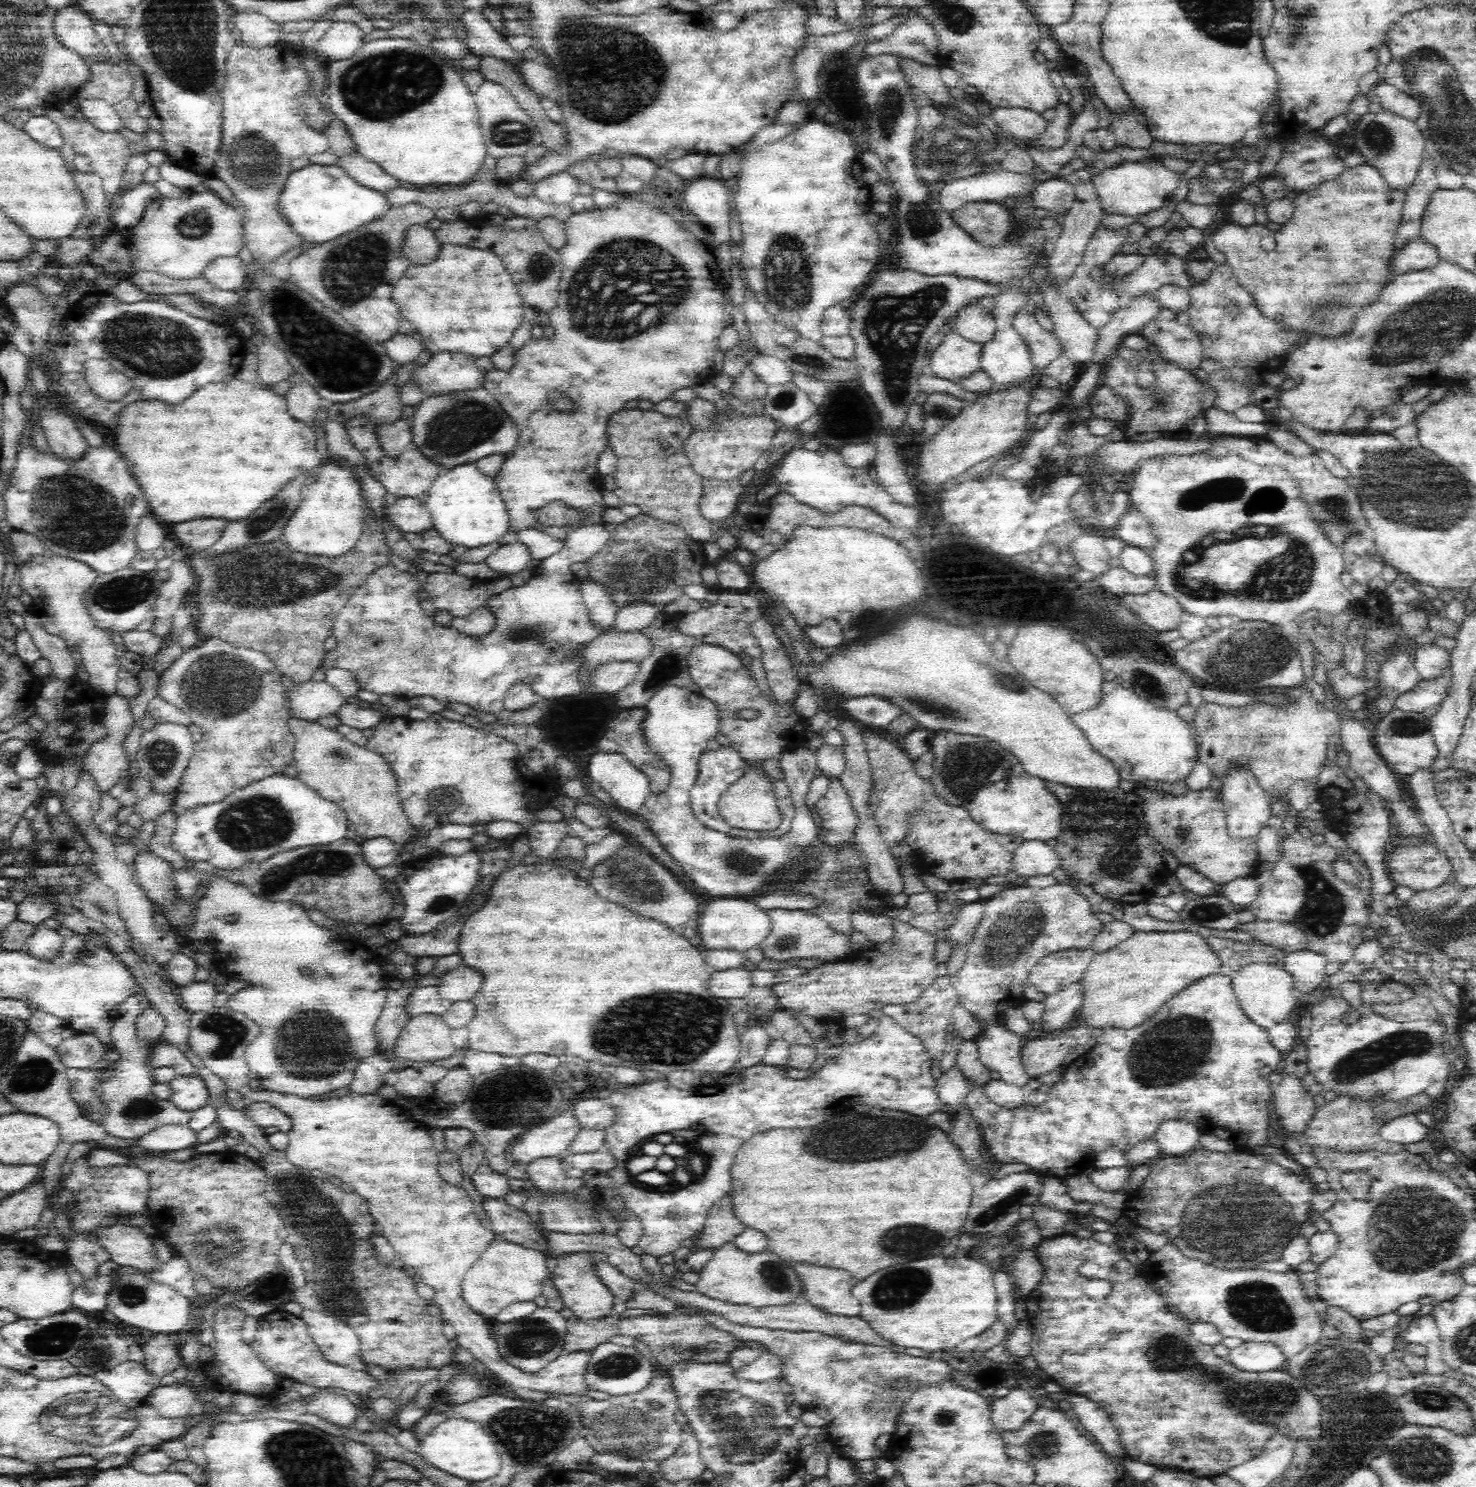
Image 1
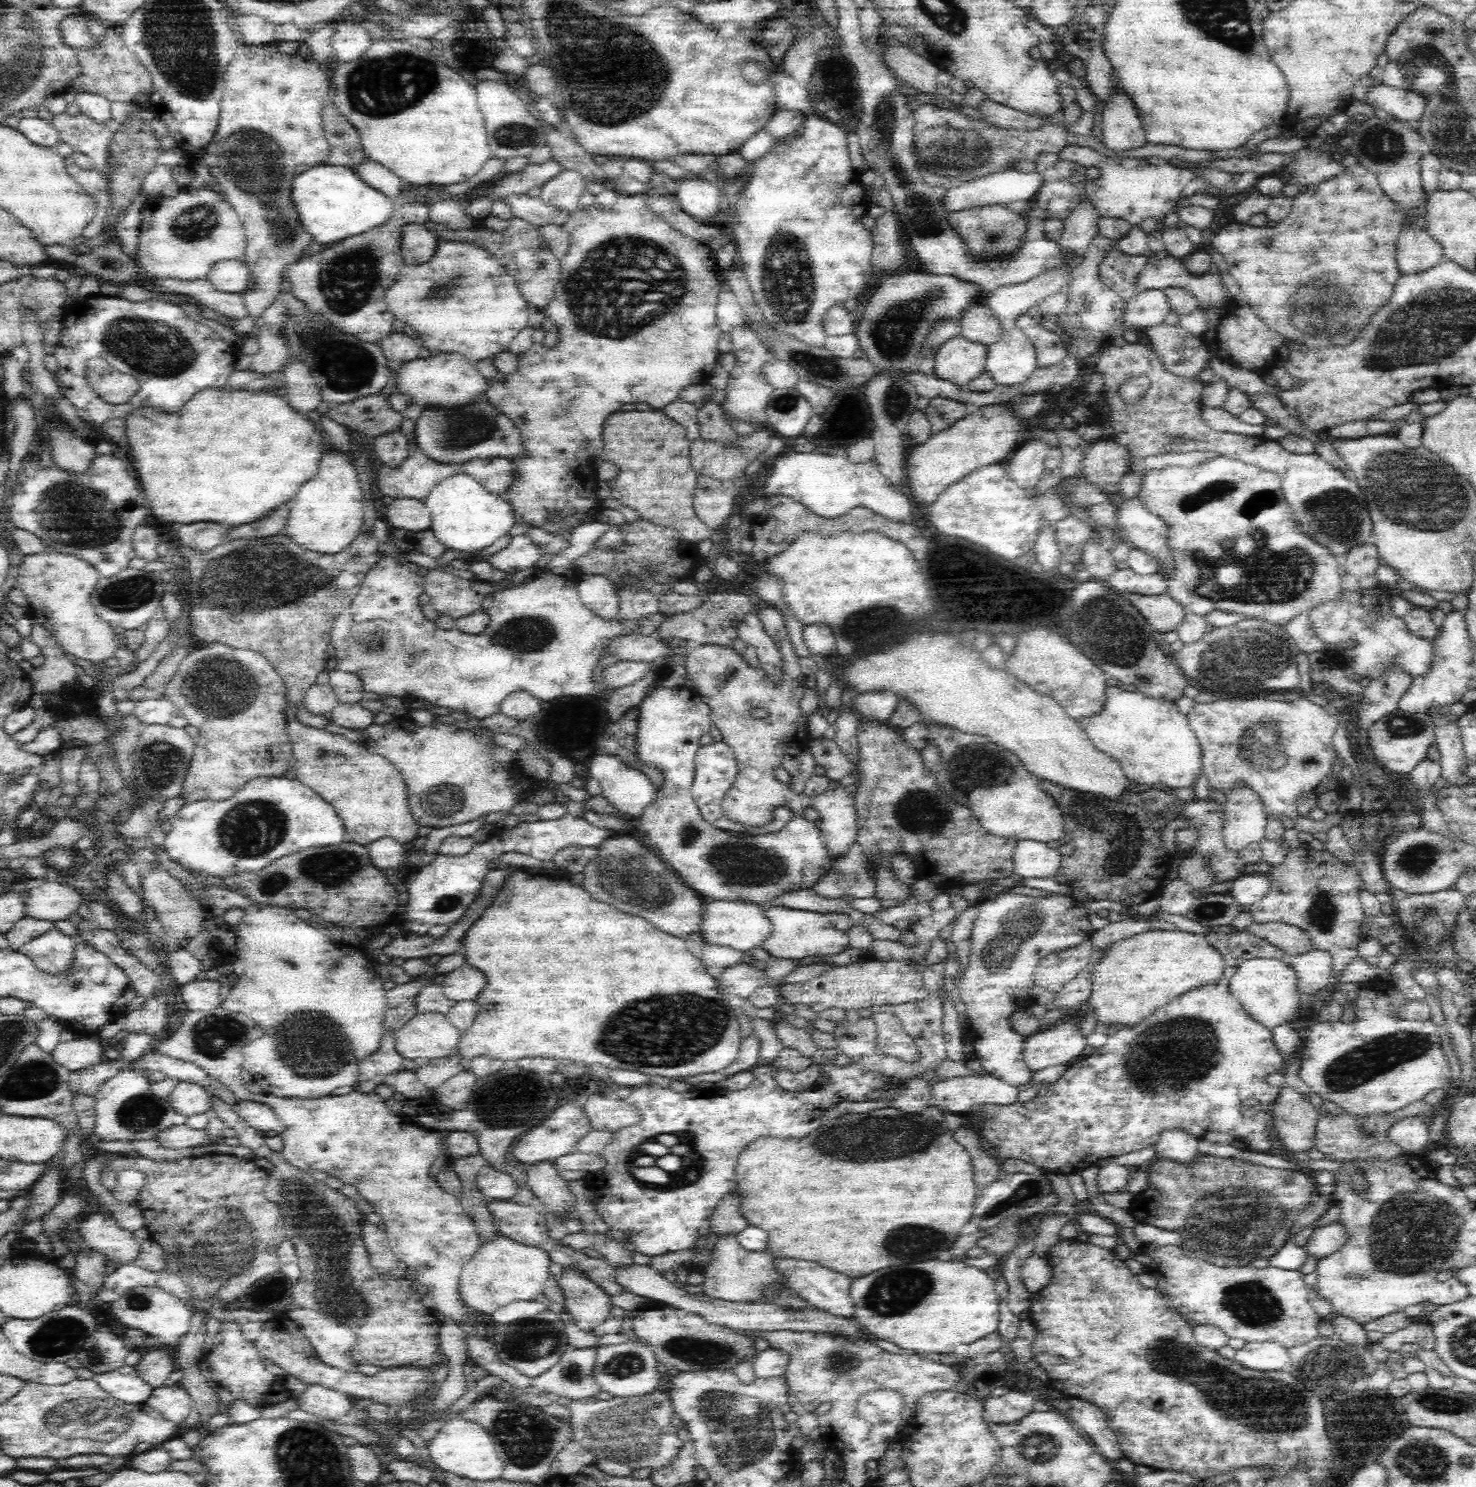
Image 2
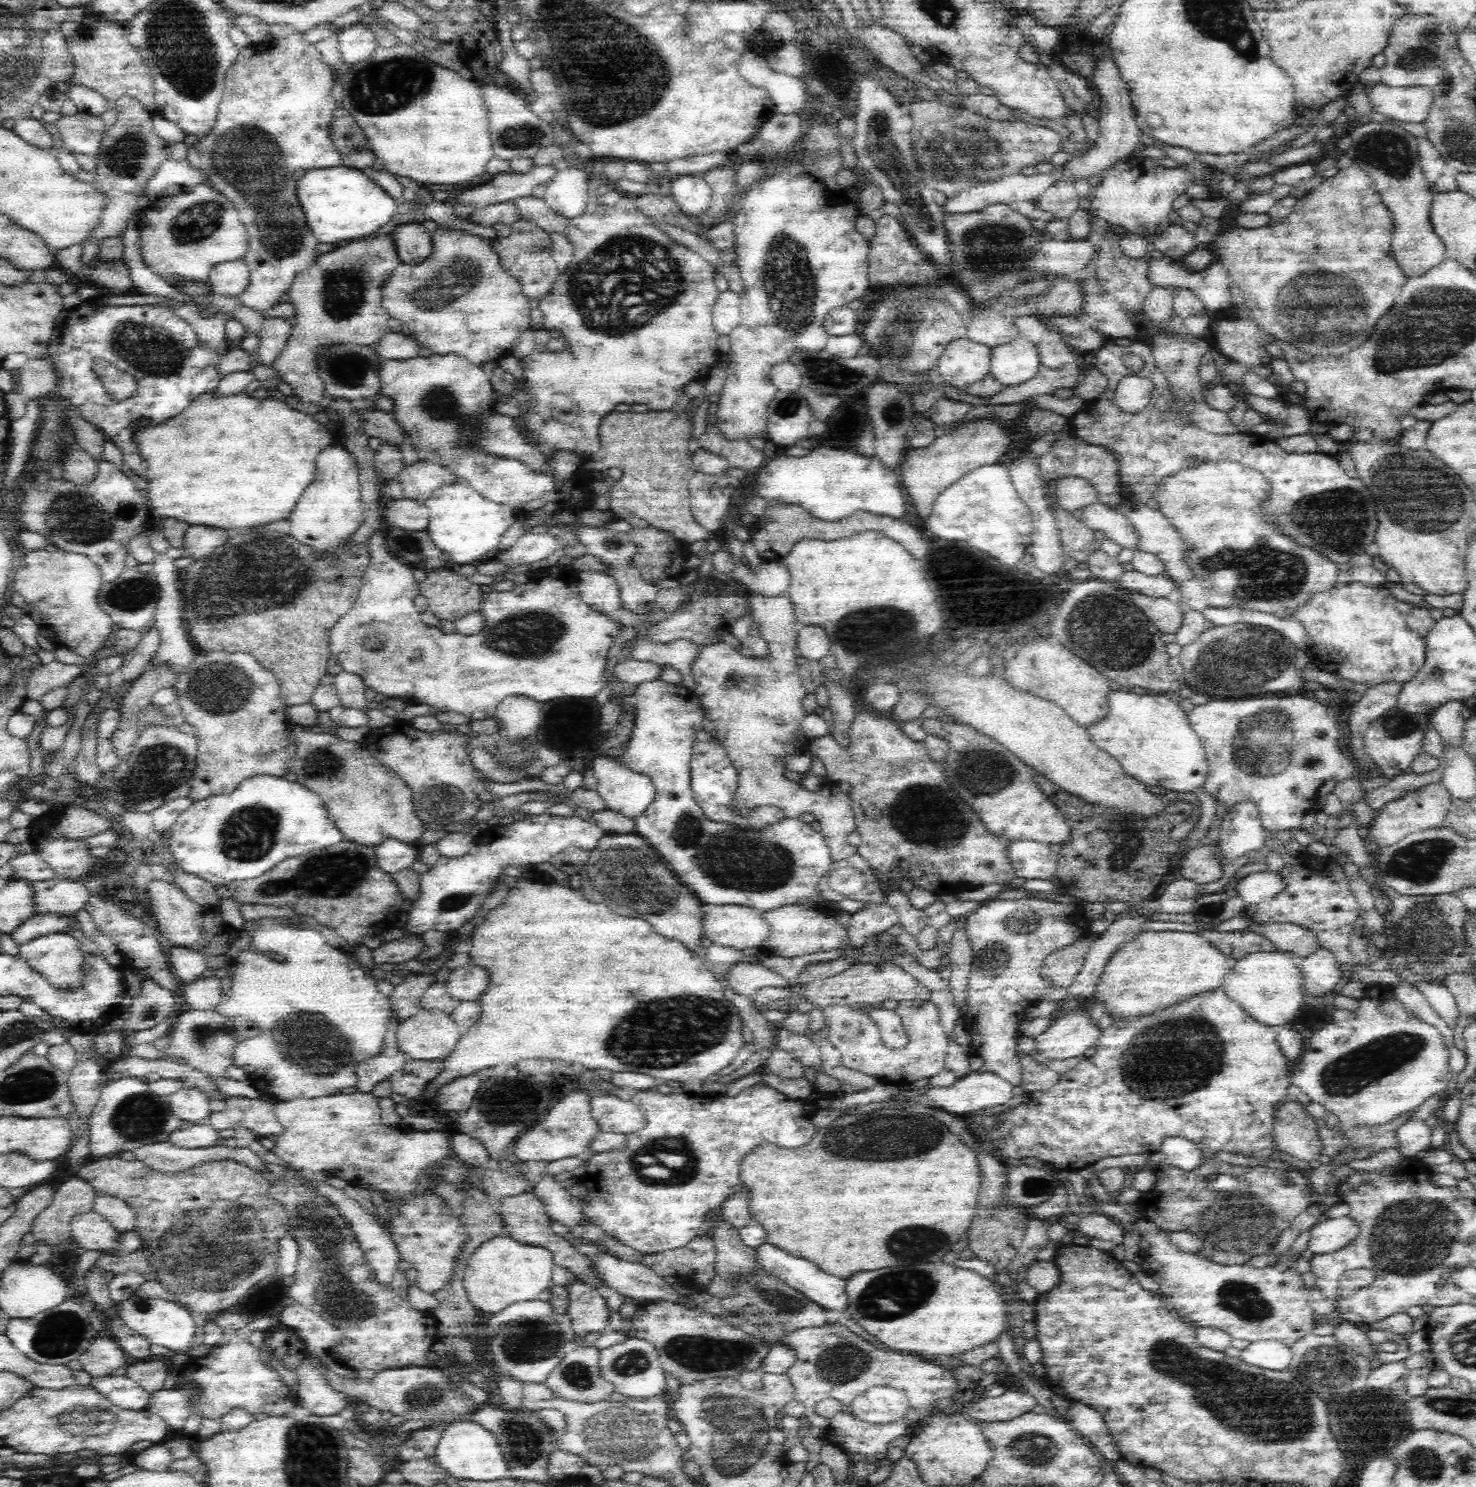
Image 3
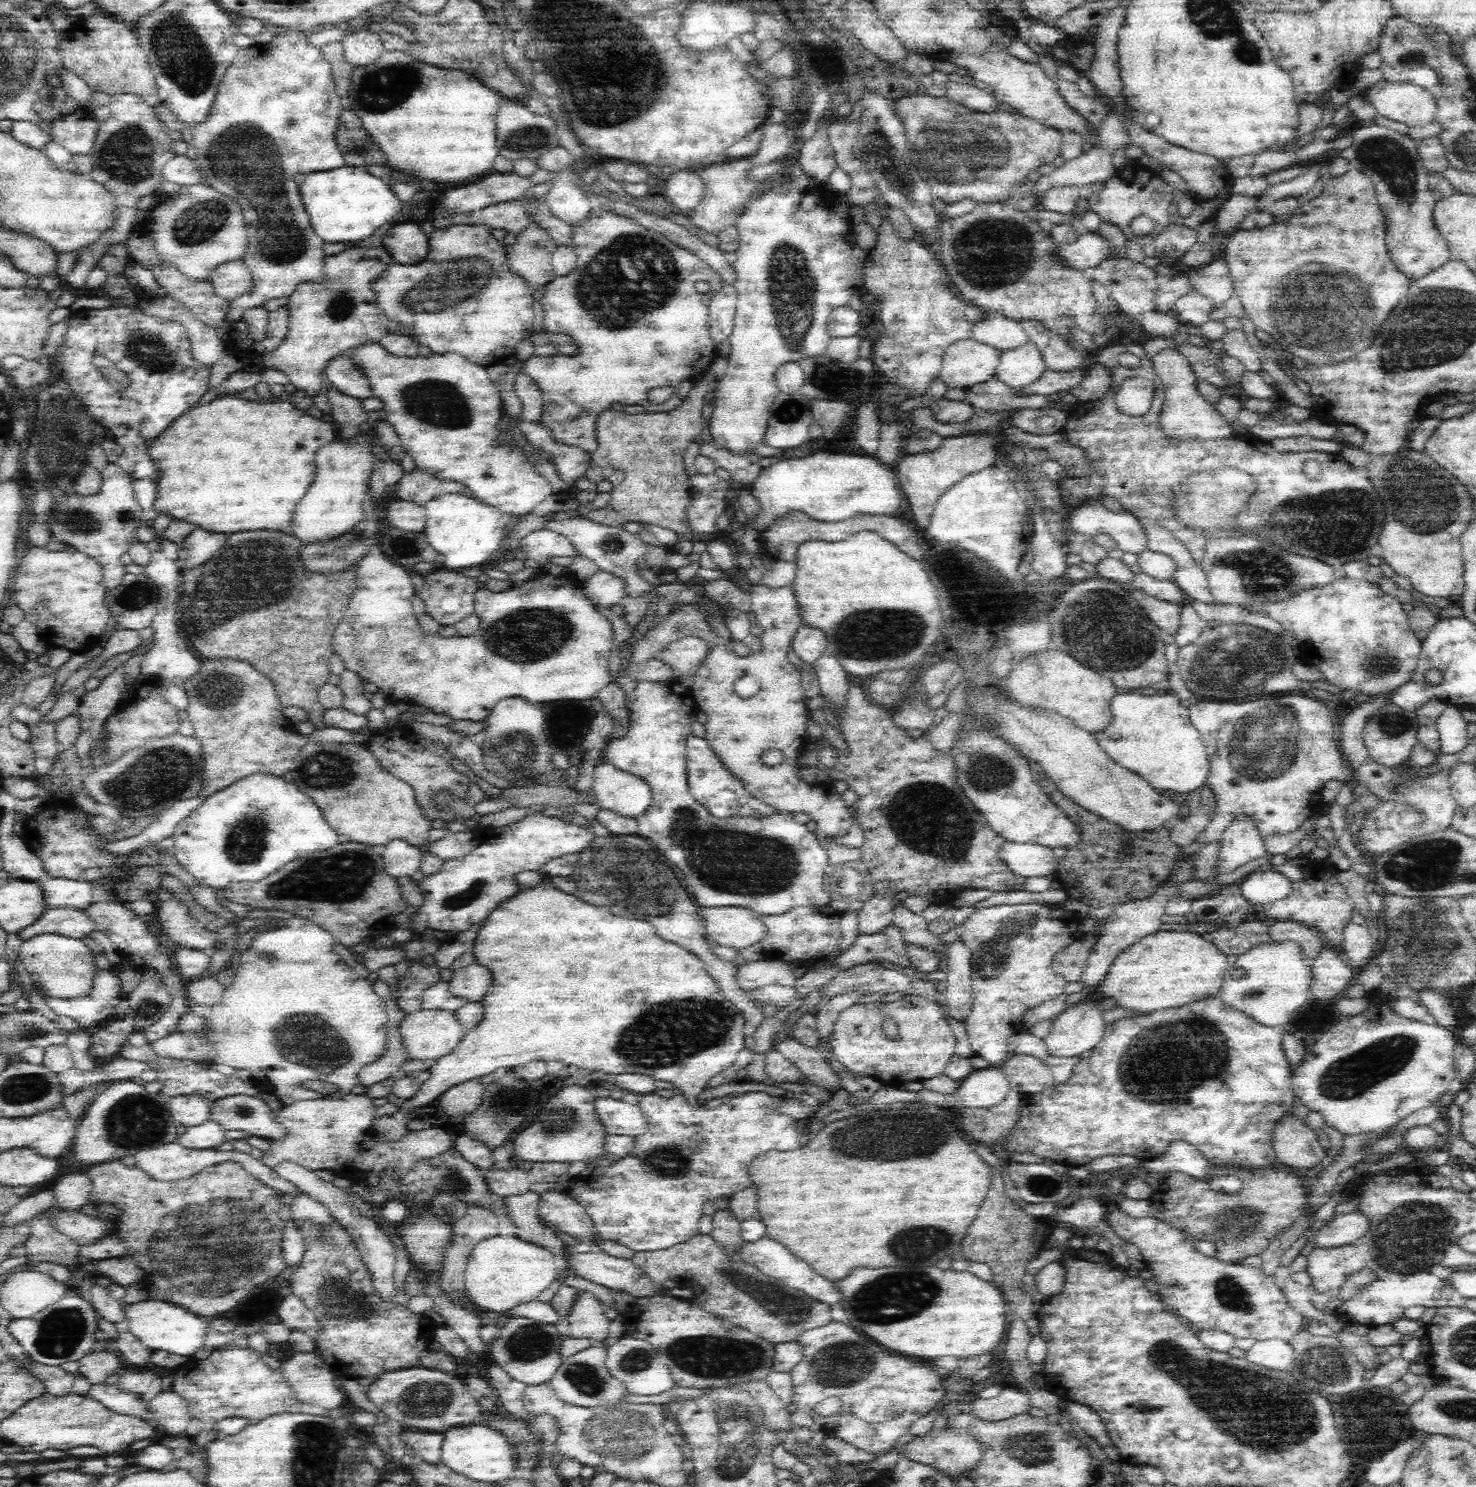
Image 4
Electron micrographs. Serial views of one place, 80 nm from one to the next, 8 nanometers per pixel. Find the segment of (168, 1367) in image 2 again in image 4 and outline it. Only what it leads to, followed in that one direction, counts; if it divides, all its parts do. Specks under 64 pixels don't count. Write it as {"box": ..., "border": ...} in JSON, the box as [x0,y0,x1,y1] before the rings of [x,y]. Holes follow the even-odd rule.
{"box":[116,1366,166,1406],"border":[[[152,1366],[144,1367],[146,1369],[138,1368],[134,1372],[119,1375],[116,1384],[123,1392],[137,1396],[145,1406],[148,1406],[156,1396],[162,1394],[166,1389],[161,1383],[161,1378],[152,1371]]]}

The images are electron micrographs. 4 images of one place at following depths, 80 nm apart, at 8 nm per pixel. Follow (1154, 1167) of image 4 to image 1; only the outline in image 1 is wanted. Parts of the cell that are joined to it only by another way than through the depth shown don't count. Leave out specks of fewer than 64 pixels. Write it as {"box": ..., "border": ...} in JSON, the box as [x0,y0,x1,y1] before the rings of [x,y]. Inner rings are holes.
{"box":[1155,1119,1200,1157],"border":[[[1168,1119],[1161,1122],[1155,1139],[1161,1156],[1185,1157],[1198,1148],[1200,1135],[1194,1125],[1180,1119]]]}

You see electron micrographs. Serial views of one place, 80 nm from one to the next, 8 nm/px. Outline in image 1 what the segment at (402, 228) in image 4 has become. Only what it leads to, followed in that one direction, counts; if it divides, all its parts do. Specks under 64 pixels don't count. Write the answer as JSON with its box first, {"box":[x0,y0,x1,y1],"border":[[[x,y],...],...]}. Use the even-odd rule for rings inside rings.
{"box":[402,225,440,265],"border":[[[414,225],[408,228],[402,254],[410,264],[424,265],[438,256],[440,246],[434,230],[425,225]]]}

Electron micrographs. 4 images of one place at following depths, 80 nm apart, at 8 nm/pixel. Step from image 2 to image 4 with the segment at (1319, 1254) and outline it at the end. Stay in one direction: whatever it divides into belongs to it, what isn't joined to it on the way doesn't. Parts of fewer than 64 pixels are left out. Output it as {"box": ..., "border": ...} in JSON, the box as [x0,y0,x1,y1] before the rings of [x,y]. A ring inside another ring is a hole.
{"box":[1314,1209,1370,1248],"border":[[[1358,1209],[1345,1214],[1335,1214],[1332,1221],[1317,1232],[1314,1244],[1330,1248],[1352,1244],[1368,1232],[1370,1225],[1370,1218]]]}

